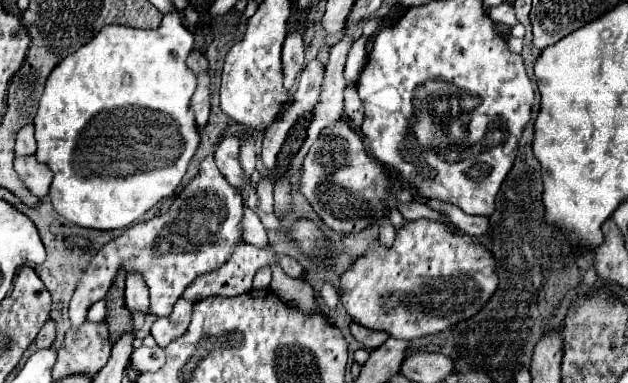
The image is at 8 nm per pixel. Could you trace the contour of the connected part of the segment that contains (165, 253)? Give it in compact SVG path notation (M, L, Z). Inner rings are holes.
M214 143L210 155L202 161L198 175L178 197L174 197L170 209L164 215L130 225L120 237L106 243L96 253L70 301L70 323L74 329L78 329L86 321L90 305L104 299L120 265L126 267L126 271L136 269L144 275L150 289L152 313L162 317L170 315L174 303L196 275L214 271L214 267L220 267L224 263L224 257L230 255L230 235L236 235L236 239L240 239L240 219L244 215L244 203L242 195L218 171L214 163L216 149L218 143Z

